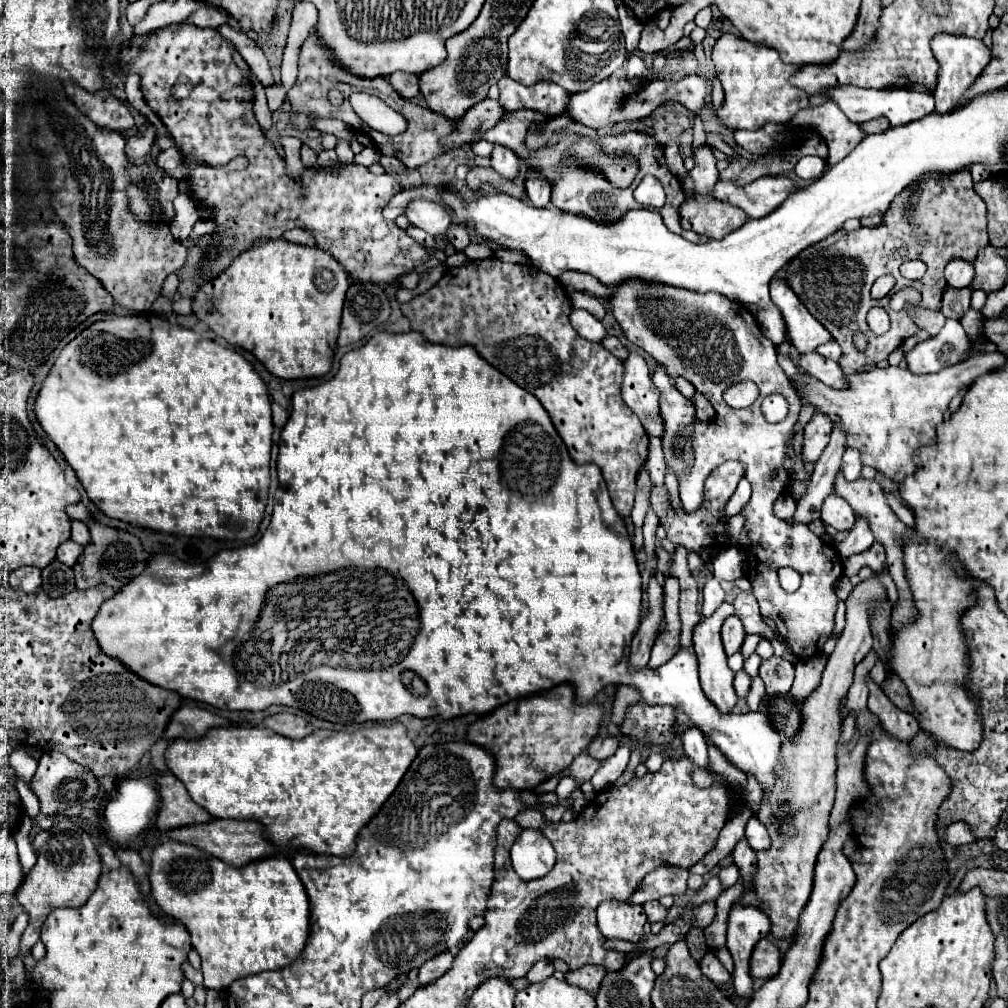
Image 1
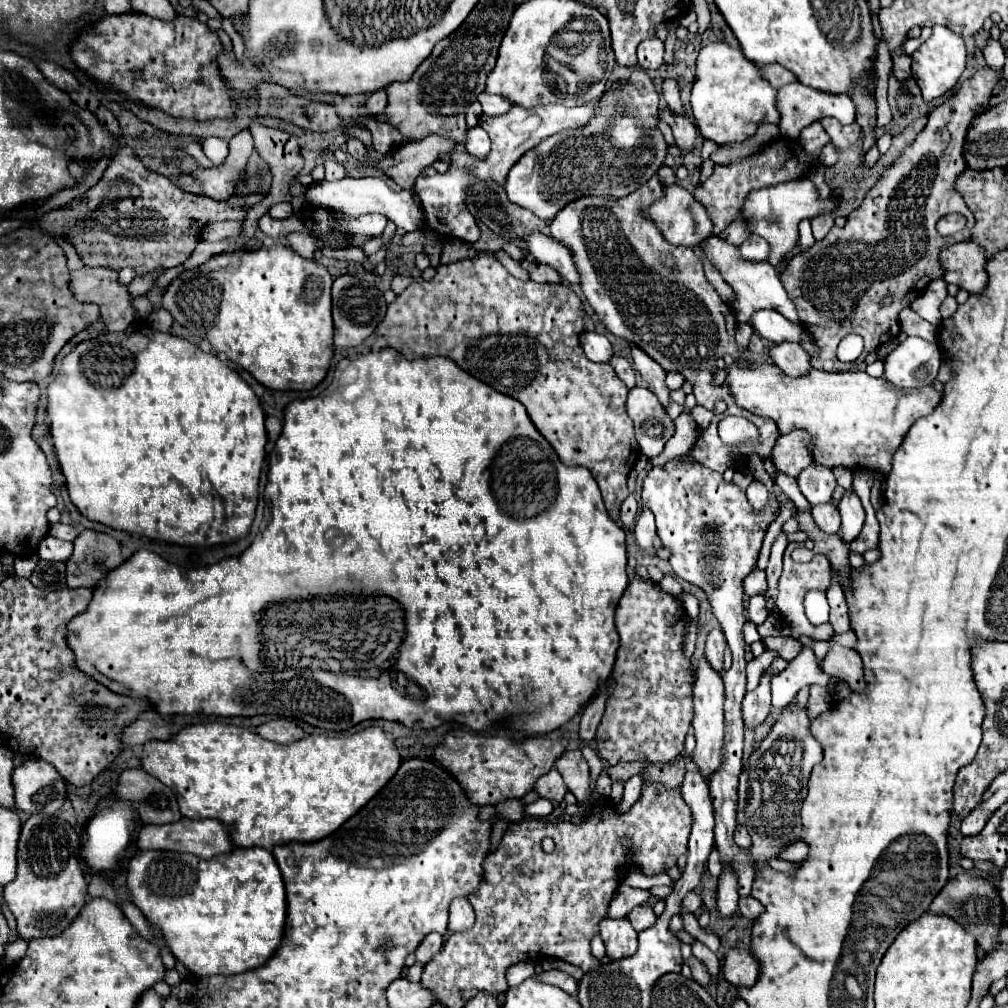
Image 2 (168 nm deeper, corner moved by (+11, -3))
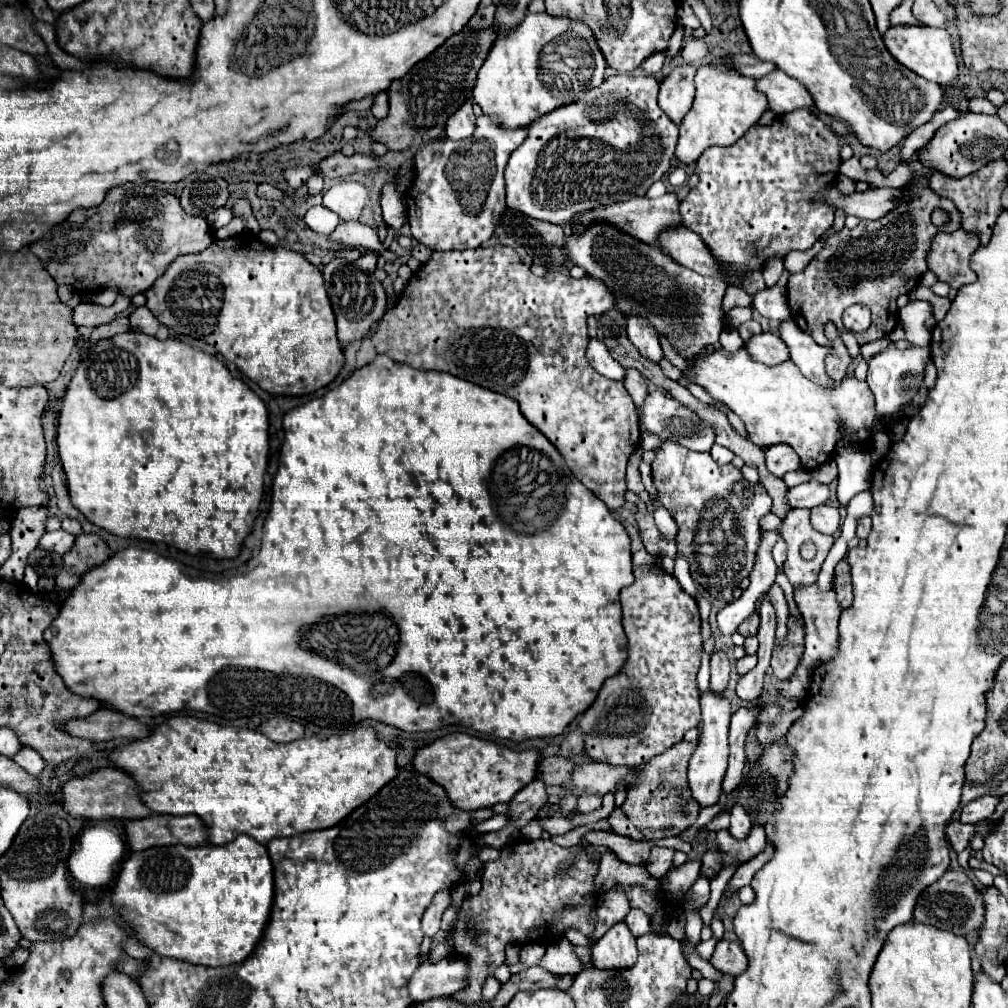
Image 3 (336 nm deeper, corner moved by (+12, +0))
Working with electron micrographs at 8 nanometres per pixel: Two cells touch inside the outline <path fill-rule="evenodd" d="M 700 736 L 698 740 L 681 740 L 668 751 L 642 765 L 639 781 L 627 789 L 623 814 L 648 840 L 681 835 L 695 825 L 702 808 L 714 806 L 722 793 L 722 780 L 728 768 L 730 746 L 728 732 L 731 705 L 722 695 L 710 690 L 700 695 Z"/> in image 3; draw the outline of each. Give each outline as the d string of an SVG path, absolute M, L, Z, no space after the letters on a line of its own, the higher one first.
M710 690L700 695L700 736L697 749L691 755L688 766L688 785L693 800L702 808L714 806L722 793L722 780L728 768L730 746L728 732L730 718L732 717L731 705L722 695L714 694Z
M683 739L663 754L654 756L642 765L639 781L626 790L628 796L621 810L648 840L681 835L695 825L702 807L691 796L688 766L697 744L698 740Z

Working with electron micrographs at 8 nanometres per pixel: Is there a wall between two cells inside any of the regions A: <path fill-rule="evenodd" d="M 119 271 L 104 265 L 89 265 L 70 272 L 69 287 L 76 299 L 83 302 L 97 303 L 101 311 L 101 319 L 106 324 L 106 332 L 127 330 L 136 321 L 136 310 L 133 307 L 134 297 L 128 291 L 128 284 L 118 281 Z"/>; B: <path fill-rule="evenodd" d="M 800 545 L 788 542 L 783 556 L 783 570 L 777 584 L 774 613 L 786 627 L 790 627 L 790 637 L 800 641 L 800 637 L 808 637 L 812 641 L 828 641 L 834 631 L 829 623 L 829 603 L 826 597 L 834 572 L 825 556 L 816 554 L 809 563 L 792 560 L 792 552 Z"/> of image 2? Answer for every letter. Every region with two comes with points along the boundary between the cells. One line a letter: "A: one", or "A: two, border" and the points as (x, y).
A: one
B: two, border (825, 592), (811, 590), (802, 603), (805, 616), (811, 622), (828, 622)

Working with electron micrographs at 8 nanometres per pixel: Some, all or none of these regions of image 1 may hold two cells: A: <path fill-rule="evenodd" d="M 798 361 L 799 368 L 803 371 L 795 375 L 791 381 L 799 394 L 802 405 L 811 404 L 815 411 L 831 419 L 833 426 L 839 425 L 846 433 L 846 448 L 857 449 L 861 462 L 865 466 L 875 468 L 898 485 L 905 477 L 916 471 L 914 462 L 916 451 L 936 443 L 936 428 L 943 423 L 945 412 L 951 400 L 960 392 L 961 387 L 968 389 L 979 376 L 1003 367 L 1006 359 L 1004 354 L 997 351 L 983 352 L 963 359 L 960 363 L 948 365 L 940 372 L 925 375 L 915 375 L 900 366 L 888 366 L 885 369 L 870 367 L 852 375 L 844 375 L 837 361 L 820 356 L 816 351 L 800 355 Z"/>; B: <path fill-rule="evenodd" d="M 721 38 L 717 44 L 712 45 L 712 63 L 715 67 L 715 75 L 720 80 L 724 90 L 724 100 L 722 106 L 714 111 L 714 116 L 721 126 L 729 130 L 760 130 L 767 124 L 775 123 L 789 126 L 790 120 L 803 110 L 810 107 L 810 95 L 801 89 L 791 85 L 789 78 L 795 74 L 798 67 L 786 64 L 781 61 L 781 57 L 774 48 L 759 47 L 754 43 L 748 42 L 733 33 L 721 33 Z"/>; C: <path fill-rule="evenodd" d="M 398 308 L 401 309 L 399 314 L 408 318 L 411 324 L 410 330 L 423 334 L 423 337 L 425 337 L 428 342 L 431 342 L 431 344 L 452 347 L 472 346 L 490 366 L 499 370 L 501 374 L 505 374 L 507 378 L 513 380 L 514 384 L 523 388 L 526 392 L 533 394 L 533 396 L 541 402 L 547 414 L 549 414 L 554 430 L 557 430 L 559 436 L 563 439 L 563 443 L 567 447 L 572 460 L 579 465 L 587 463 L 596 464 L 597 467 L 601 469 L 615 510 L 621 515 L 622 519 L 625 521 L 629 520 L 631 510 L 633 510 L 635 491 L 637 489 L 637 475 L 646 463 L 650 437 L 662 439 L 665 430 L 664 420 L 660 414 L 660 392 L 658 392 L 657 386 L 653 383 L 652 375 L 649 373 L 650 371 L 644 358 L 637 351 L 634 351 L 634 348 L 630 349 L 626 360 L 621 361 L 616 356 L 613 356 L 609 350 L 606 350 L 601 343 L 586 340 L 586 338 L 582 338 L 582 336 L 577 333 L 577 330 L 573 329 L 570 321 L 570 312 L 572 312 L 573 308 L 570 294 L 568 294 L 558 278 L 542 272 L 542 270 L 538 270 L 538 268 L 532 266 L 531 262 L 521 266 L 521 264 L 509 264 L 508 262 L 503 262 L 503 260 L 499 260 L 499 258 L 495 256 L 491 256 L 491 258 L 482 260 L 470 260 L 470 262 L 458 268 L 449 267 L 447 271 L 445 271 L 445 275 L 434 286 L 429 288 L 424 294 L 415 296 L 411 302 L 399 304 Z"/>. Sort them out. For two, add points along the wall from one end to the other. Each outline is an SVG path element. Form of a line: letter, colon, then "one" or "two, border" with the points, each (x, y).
A: two, border (801, 372), (810, 374), (826, 385), (835, 388), (847, 385), (843, 378), (844, 375)
B: one
C: two, border (623, 361), (623, 375), (620, 387), (622, 399), (636, 415), (643, 429), (650, 436)

